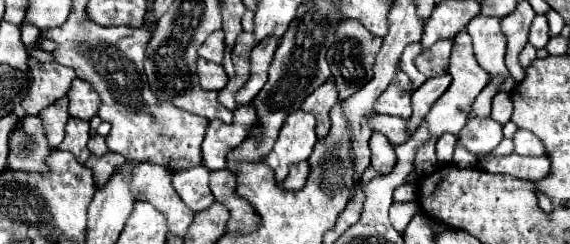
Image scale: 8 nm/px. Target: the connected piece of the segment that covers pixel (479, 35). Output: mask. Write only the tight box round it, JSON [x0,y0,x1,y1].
[467,16,509,76]

